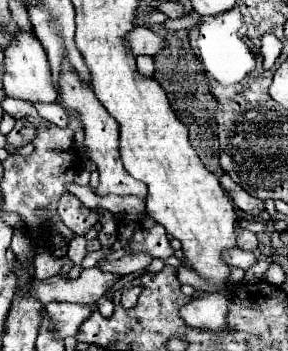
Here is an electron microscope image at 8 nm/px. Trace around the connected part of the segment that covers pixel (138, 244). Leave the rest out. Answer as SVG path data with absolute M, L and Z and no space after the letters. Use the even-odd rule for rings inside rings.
M154 224L152 228L142 228L138 230L138 238L134 234L130 242L132 252L146 252L152 258L162 258L168 260L174 250L170 246L170 240L166 238L166 230L160 224Z

